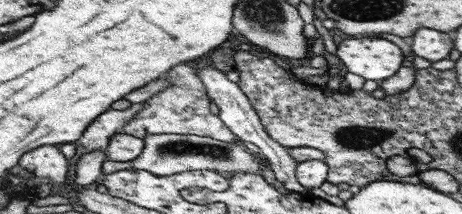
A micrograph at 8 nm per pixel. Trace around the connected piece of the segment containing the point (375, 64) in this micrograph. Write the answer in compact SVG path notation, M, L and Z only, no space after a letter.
M354 36L339 43L337 56L349 73L380 83L403 66L401 49L387 39Z

